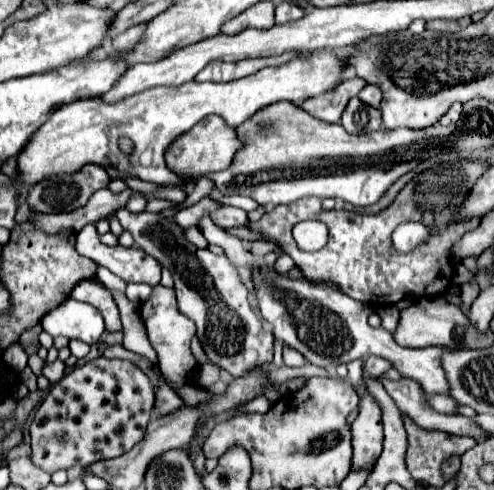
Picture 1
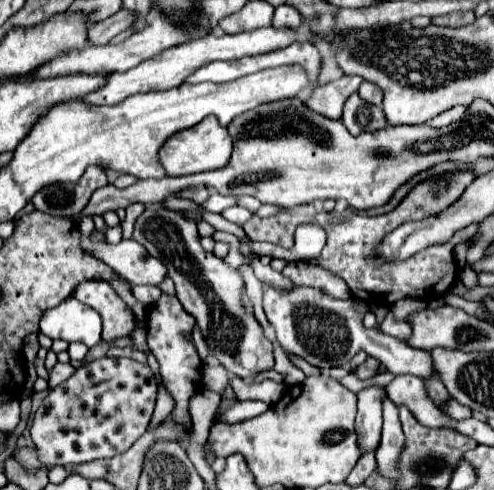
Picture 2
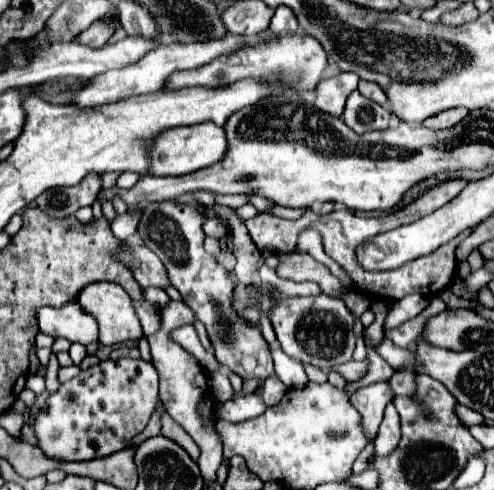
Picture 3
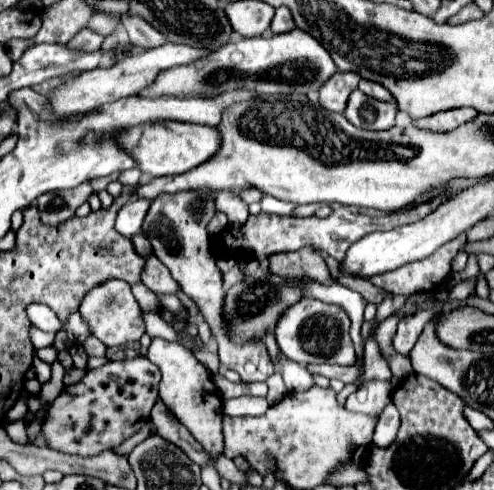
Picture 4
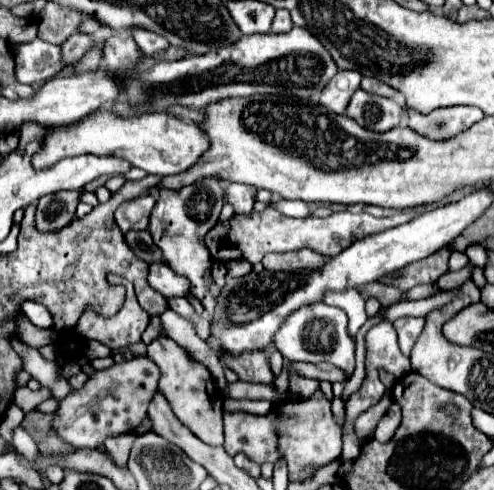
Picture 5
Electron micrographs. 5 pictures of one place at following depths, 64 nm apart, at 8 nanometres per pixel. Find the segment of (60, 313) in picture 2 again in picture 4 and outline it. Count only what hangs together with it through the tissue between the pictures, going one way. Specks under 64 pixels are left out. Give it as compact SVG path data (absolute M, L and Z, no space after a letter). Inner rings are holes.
M30 304L30 306L26 308L26 312L28 312L30 322L32 322L36 328L44 330L44 332L58 332L58 330L62 328L62 324L58 322L56 314L54 314L48 306L44 306L44 304ZM78 312L68 318L68 322L66 322L66 332L68 332L68 338L70 338L72 342L78 342L78 344L82 344L82 342L90 336L88 326L80 320L80 314L78 314Z

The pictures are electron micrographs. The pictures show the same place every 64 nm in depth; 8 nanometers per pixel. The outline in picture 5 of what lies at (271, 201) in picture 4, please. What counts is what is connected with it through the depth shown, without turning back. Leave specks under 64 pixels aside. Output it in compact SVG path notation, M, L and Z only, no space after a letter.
M278 200L278 202L272 202L272 206L286 216L296 216L296 218L310 216L310 204L300 202L300 200Z

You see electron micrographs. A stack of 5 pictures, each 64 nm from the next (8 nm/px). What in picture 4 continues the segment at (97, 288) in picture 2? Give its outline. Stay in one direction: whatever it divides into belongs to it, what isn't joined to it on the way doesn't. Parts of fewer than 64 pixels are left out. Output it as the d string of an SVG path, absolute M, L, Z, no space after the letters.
M112 280L112 304L108 300L106 290L102 290L102 286L96 286L94 290L90 290L86 300L82 300L79 312L83 320L88 322L92 335L100 338L100 342L104 342L108 348L110 346L122 346L128 342L136 342L146 332L142 310L132 296L130 284L124 280Z

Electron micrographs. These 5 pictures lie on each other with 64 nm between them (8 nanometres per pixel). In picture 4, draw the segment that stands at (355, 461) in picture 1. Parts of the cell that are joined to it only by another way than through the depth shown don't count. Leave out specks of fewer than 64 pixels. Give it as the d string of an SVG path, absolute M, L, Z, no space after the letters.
M366 380L354 394L348 396L346 410L378 416L382 408L392 402L392 390L394 386L390 382Z

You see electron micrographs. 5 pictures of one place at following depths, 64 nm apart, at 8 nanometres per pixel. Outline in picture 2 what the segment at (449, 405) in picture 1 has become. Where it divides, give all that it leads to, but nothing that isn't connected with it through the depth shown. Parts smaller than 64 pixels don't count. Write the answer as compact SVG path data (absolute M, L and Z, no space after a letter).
M448 400L448 404L444 404L444 412L448 412L454 420L466 420L466 418L472 418L472 410L468 406L462 406L458 404L456 400Z

